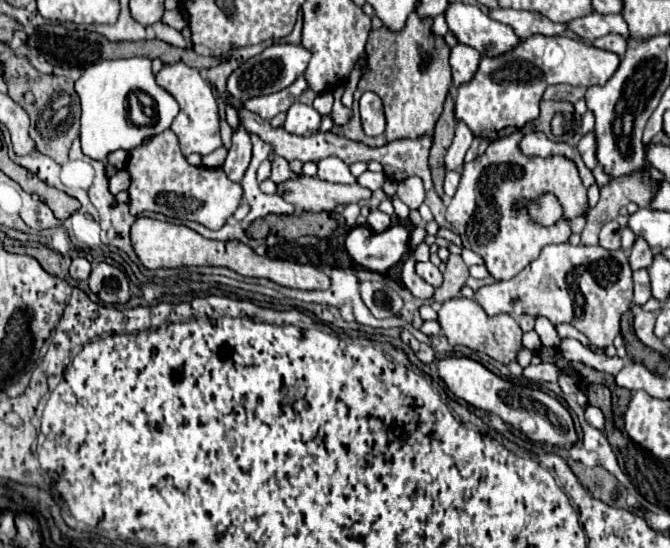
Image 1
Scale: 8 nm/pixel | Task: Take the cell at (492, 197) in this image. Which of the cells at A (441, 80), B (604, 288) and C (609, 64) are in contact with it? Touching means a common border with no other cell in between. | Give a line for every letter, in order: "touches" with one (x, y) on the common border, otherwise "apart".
A: apart
B: touches (533, 260)
C: touches (508, 135)

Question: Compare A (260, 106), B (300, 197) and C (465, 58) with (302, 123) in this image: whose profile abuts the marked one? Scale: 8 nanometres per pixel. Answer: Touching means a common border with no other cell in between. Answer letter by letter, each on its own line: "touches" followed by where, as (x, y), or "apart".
A: touches (291, 105)
B: apart
C: apart

